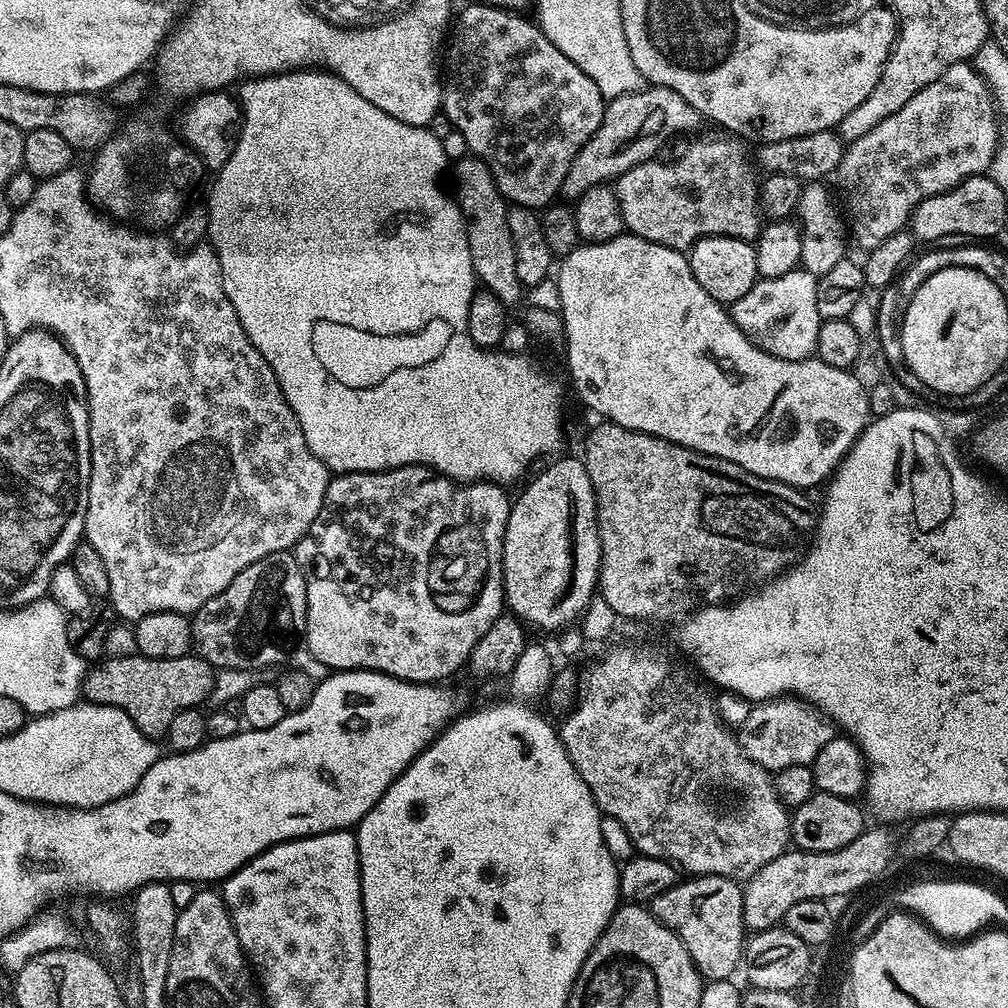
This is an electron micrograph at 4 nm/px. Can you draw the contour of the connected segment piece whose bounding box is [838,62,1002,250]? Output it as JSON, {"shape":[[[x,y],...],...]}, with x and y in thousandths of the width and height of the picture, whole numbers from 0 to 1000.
{"shape":[[[963,63],[942,65],[935,77],[911,89],[895,109],[871,121],[871,125],[855,133],[855,137],[844,140],[837,150],[837,160],[831,171],[837,174],[837,190],[841,193],[839,214],[843,219],[844,237],[849,237],[857,248],[871,246],[883,232],[894,229],[904,219],[905,211],[915,199],[948,186],[963,175],[979,172],[994,142],[992,126],[984,89]]]}

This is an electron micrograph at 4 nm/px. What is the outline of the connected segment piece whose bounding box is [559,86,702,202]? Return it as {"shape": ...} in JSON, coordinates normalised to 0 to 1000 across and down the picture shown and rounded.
{"shape":[[[643,85],[636,90],[604,98],[597,125],[593,125],[585,141],[581,141],[581,145],[577,145],[569,157],[555,193],[561,194],[563,200],[575,198],[581,188],[594,183],[603,183],[621,169],[644,162],[661,140],[676,133],[687,133],[693,123],[696,123],[694,112],[664,87]]]}

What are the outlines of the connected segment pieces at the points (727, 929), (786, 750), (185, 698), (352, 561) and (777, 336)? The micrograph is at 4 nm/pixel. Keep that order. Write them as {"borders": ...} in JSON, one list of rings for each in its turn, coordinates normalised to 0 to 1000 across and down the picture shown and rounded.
{"borders":[[[[688,868],[679,872],[646,893],[645,904],[671,926],[699,973],[723,971],[725,964],[735,959],[740,936],[735,878],[725,869]]],[[[785,688],[772,690],[768,694],[755,694],[743,704],[743,711],[732,721],[732,733],[736,744],[745,754],[752,756],[752,760],[761,762],[763,767],[769,768],[780,760],[789,758],[805,759],[808,752],[812,752],[812,744],[819,740],[825,731],[830,729],[831,723],[813,702],[793,693]]],[[[188,649],[182,651],[181,653],[173,653],[172,655],[158,655],[157,653],[145,653],[141,650],[126,651],[125,653],[107,653],[104,654],[104,659],[100,663],[95,663],[86,668],[83,672],[83,677],[81,680],[81,690],[84,695],[88,698],[104,698],[105,700],[113,700],[114,702],[120,702],[128,712],[137,720],[137,724],[141,724],[141,728],[148,732],[159,732],[164,729],[169,720],[169,712],[173,712],[173,708],[177,708],[181,704],[186,702],[193,702],[195,700],[201,699],[201,694],[205,695],[210,688],[210,676],[212,674],[212,664],[210,660],[199,655],[197,650]]],[[[408,460],[402,464],[386,464],[384,468],[338,468],[330,471],[325,477],[325,485],[323,486],[323,494],[319,498],[319,506],[315,506],[315,514],[312,514],[312,518],[308,522],[308,526],[304,529],[292,545],[294,557],[298,559],[298,564],[302,570],[304,577],[304,617],[300,624],[300,635],[304,638],[304,646],[312,653],[315,653],[315,657],[319,657],[326,665],[364,665],[366,667],[381,667],[384,671],[390,671],[396,675],[405,675],[409,679],[432,679],[434,677],[443,676],[443,671],[451,669],[455,663],[461,662],[462,656],[466,648],[470,645],[470,641],[474,641],[474,637],[478,633],[478,629],[482,629],[482,625],[486,625],[486,621],[501,606],[500,597],[500,570],[498,569],[498,546],[500,545],[500,527],[502,526],[502,518],[504,517],[504,506],[506,503],[506,492],[503,492],[501,485],[497,481],[487,478],[453,478],[445,476],[443,472],[437,471],[430,464],[420,464],[417,460]]],[[[797,266],[770,277],[751,277],[736,296],[723,303],[723,313],[742,337],[758,349],[780,358],[803,356],[809,352],[814,318],[811,280],[812,276]]]]}

